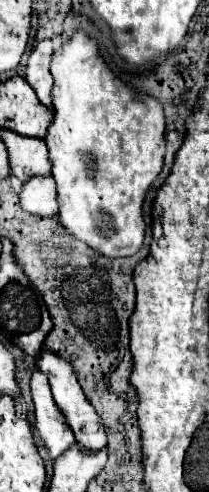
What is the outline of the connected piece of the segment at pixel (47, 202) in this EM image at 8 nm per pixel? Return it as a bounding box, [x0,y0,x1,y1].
[21,175,57,217]

